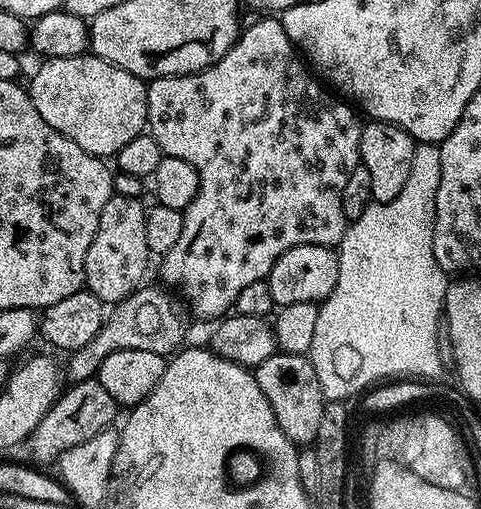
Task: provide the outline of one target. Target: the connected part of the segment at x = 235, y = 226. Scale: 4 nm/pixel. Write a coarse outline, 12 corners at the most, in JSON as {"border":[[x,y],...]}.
{"border":[[257,18],[147,84],[199,194],[160,257],[224,317],[300,244],[340,245],[363,124]]}

